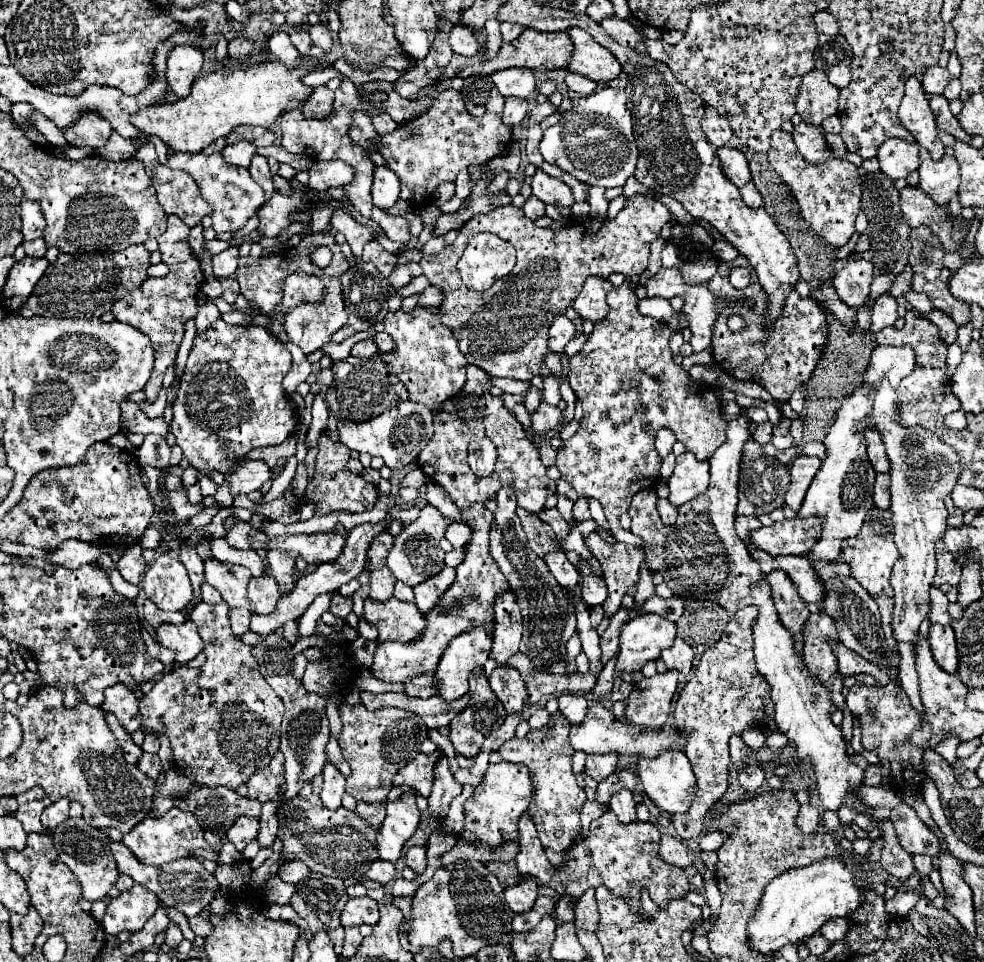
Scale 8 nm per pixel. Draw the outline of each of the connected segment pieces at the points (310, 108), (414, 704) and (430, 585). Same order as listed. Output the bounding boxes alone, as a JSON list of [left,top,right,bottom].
[[301,86,333,120],[363,692,469,728],[413,566,455,612]]

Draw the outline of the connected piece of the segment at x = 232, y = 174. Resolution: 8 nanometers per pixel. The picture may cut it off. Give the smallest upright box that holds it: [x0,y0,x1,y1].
[167,150,265,232]

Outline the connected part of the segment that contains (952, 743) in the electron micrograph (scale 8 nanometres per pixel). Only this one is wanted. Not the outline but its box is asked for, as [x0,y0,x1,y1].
[935,734,961,766]

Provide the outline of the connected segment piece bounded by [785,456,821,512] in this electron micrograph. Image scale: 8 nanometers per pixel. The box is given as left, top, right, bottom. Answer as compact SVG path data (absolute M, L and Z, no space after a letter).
M797 456L793 462L791 462L791 468L789 468L789 488L785 492L785 504L791 506L795 512L801 508L801 502L805 498L805 492L813 480L813 476L817 474L821 466L821 460L819 458L811 458L811 456Z

